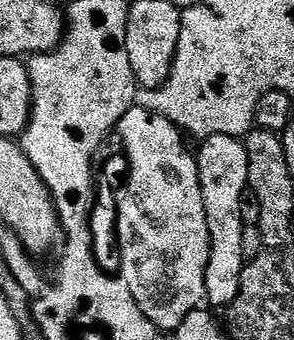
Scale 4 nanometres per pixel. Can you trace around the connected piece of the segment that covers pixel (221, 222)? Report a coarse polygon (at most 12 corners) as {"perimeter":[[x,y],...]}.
{"perimeter":[[213,135],[197,148],[210,234],[209,306],[229,308],[248,262],[241,203],[250,155]]}

